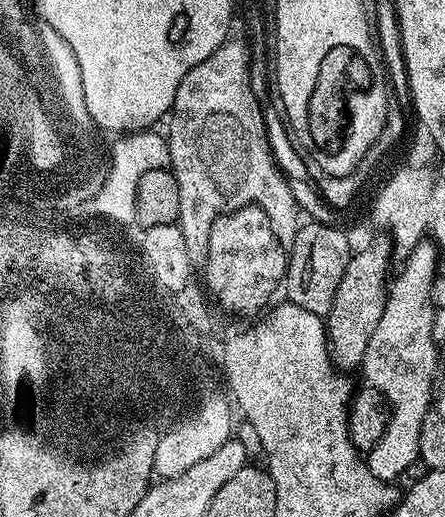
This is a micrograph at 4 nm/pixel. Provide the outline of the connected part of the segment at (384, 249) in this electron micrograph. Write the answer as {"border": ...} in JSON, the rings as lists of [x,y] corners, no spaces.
{"border":[[[386,237],[383,238],[375,238],[364,250],[356,249],[352,253],[349,264],[345,268],[345,276],[341,276],[341,284],[337,284],[337,296],[333,296],[333,308],[325,316],[327,345],[331,351],[331,361],[343,372],[351,372],[351,369],[355,370],[361,366],[366,345],[369,344],[374,329],[377,328],[377,322],[381,318],[382,310],[385,308],[389,287],[387,269],[391,266],[393,246]]]}

